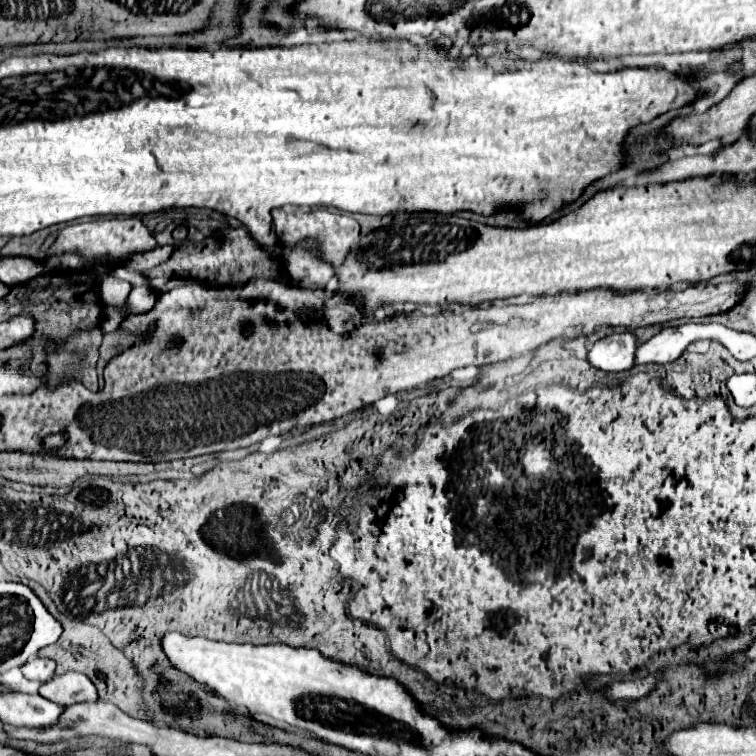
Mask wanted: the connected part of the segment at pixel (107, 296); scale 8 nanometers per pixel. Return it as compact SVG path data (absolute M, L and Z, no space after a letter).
M126 268L106 272L100 280L100 298L104 304L120 306L130 292L130 272Z

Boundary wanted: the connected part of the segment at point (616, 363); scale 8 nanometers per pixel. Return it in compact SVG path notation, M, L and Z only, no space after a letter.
M608 334L594 342L588 350L588 362L606 372L622 372L634 366L634 350L638 342L632 334Z

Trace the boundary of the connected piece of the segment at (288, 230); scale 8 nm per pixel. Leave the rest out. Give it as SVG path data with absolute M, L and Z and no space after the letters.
M276 208L272 210L272 226L282 246L300 246L304 238L316 238L316 242L320 242L320 254L324 254L324 260L332 268L338 268L344 262L344 256L350 250L352 242L356 242L360 236L360 226L354 218L348 218L344 214L332 214L326 210L312 210L312 208L294 208L294 210Z

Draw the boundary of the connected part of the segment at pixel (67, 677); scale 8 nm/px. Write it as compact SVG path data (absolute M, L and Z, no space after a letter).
M66 672L54 676L50 682L40 686L40 694L60 706L72 706L80 702L96 702L96 686L80 672Z

